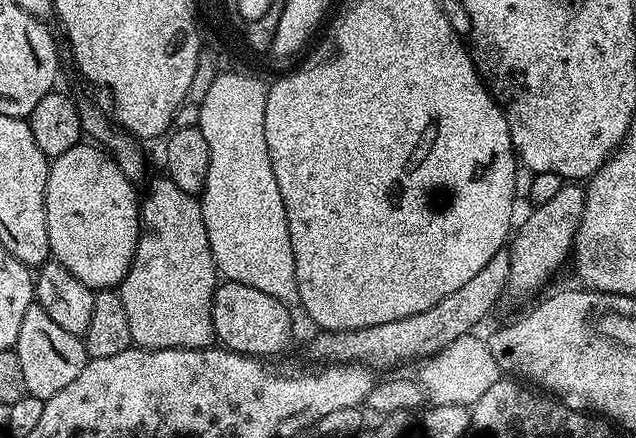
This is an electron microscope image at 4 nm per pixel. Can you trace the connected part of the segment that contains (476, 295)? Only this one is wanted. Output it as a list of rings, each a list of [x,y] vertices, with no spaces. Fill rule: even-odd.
[[[501,251],[474,275],[458,291],[450,291],[446,299],[434,303],[421,313],[406,315],[402,319],[394,319],[390,323],[378,323],[361,329],[333,329],[320,331],[312,341],[312,353],[316,359],[331,359],[336,363],[359,363],[372,369],[388,367],[408,359],[427,359],[433,353],[446,348],[454,339],[469,336],[472,329],[492,308],[500,295],[504,295],[508,287],[510,275],[510,255]]]

